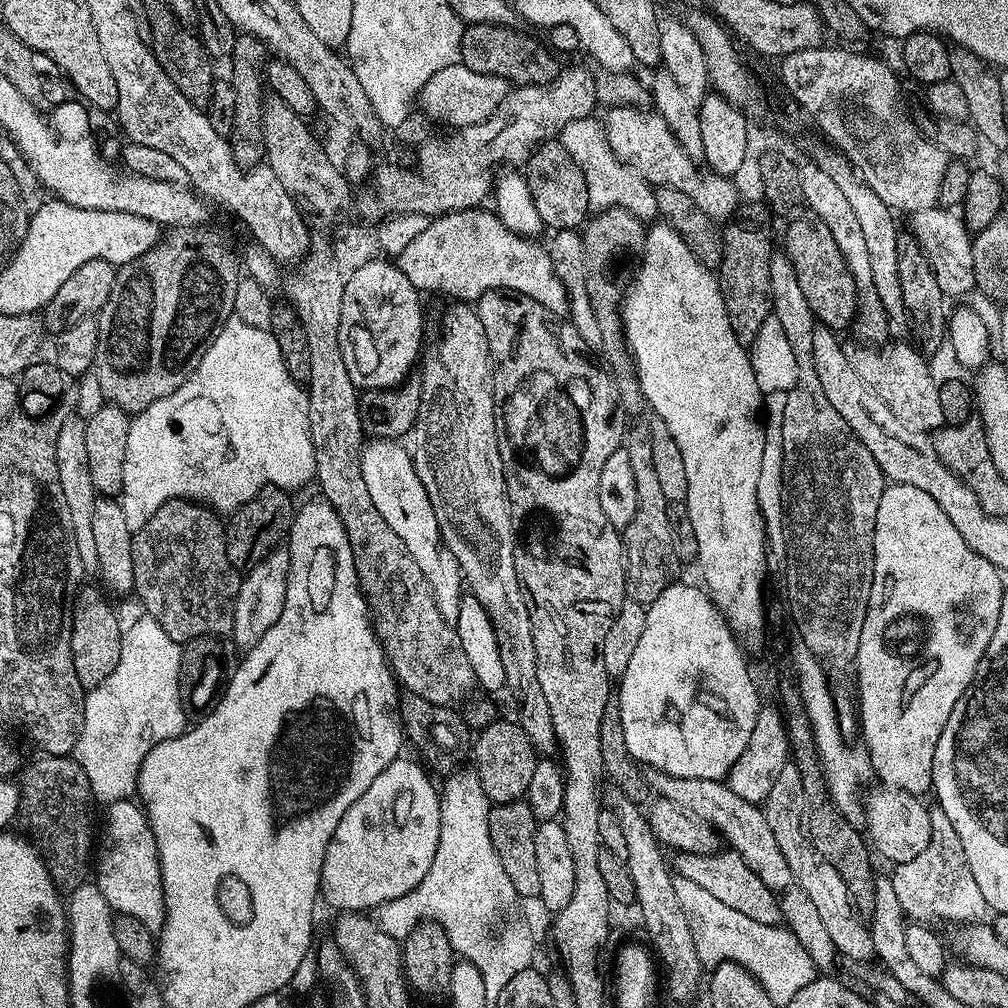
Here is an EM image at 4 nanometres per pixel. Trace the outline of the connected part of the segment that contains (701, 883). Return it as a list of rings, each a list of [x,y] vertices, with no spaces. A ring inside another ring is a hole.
[[[721,850],[714,854],[688,854],[686,852],[675,853],[674,872],[681,881],[689,880],[703,895],[718,898],[718,902],[726,902],[730,910],[738,910],[738,914],[746,914],[746,918],[754,918],[754,922],[779,925],[780,904],[776,896],[762,882],[762,878],[742,862],[737,852]]]

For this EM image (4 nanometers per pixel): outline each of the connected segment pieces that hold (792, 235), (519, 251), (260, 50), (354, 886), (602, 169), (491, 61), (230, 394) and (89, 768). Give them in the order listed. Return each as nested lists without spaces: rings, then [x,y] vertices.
[[[811,214],[796,216],[788,224],[784,232],[782,251],[790,258],[794,266],[794,274],[798,274],[798,282],[802,285],[802,295],[819,323],[827,328],[841,330],[853,323],[858,311],[858,293],[856,283],[846,266],[846,258],[842,258],[842,250],[838,250],[838,242],[834,242],[834,234],[826,230],[826,222]]]
[[[483,207],[465,208],[429,219],[426,230],[422,230],[422,234],[418,234],[418,238],[414,238],[414,242],[410,242],[406,250],[395,257],[396,267],[406,274],[406,278],[410,278],[412,285],[421,294],[442,292],[452,296],[448,298],[456,302],[475,302],[487,292],[507,290],[517,292],[519,296],[534,298],[534,302],[548,304],[550,308],[568,309],[568,292],[558,274],[554,274],[554,262],[547,247],[510,231],[495,211],[484,211]]]
[[[237,35],[230,57],[230,63],[232,63],[230,83],[234,90],[234,130],[230,143],[236,163],[245,170],[257,167],[265,159],[262,114],[264,113],[266,86],[263,76],[269,59],[270,49],[267,44],[254,36]]]
[[[404,759],[390,762],[390,766],[386,766],[386,770],[382,770],[374,782],[370,782],[366,794],[362,794],[362,798],[358,798],[358,802],[354,802],[346,814],[342,814],[342,822],[338,822],[334,838],[330,838],[330,846],[322,862],[320,896],[323,903],[325,900],[335,910],[367,913],[390,899],[409,894],[426,878],[435,850],[438,849],[441,793],[424,773],[423,763],[415,764],[412,760]]]
[[[587,116],[578,118],[578,122],[569,122],[559,134],[560,144],[566,146],[566,154],[574,158],[578,170],[586,178],[588,191],[588,206],[593,213],[601,212],[604,208],[625,208],[639,220],[652,222],[658,216],[658,202],[655,201],[656,188],[638,174],[626,162],[622,162],[610,150],[610,142],[606,138],[606,130],[599,119]]]
[[[468,24],[462,34],[460,63],[470,66],[470,70],[478,70],[478,74],[494,74],[512,86],[552,84],[562,71],[555,59],[547,43],[539,44],[534,37],[519,32],[516,26]]]
[[[235,318],[224,323],[186,382],[174,394],[135,413],[131,422],[118,499],[132,532],[142,530],[154,510],[171,500],[191,500],[217,514],[231,514],[268,484],[293,490],[316,475],[307,391],[286,370],[282,350],[278,350],[271,331],[246,326],[246,322]]]
[[[163,623],[132,624],[123,629],[122,650],[114,674],[92,688],[84,698],[82,730],[74,758],[90,778],[90,790],[107,806],[137,795],[136,783],[146,754],[158,742],[186,731],[186,713],[180,701],[180,649]]]

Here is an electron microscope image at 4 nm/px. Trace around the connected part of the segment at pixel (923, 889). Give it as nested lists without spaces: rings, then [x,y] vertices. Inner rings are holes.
[[[938,807],[930,811],[930,846],[918,854],[918,858],[910,858],[910,862],[895,865],[891,869],[894,895],[902,906],[905,916],[912,922],[932,922],[930,920],[964,920],[963,922],[980,922],[985,919],[984,912],[989,911],[986,898],[982,898],[982,890],[978,890],[978,881],[970,870],[970,862],[966,862],[966,850],[962,850],[962,838],[958,830],[954,830],[950,818]]]

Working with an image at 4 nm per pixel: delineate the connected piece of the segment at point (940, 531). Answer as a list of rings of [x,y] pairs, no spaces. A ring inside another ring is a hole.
[[[889,483],[882,494],[882,502],[878,502],[878,518],[874,522],[874,582],[870,590],[870,602],[866,610],[866,622],[862,622],[862,638],[858,642],[858,654],[854,661],[854,688],[858,693],[858,732],[864,740],[863,747],[868,749],[870,762],[875,772],[875,779],[881,785],[900,788],[911,796],[920,796],[932,788],[932,767],[934,766],[934,750],[938,746],[938,738],[942,738],[942,730],[946,722],[950,722],[950,710],[966,694],[982,658],[986,654],[986,646],[990,646],[990,638],[994,638],[994,630],[998,626],[998,614],[1002,610],[1002,594],[1006,591],[1005,577],[1000,569],[986,562],[977,552],[966,546],[966,538],[958,534],[954,522],[946,518],[942,506],[930,498],[923,490],[914,486]]]

